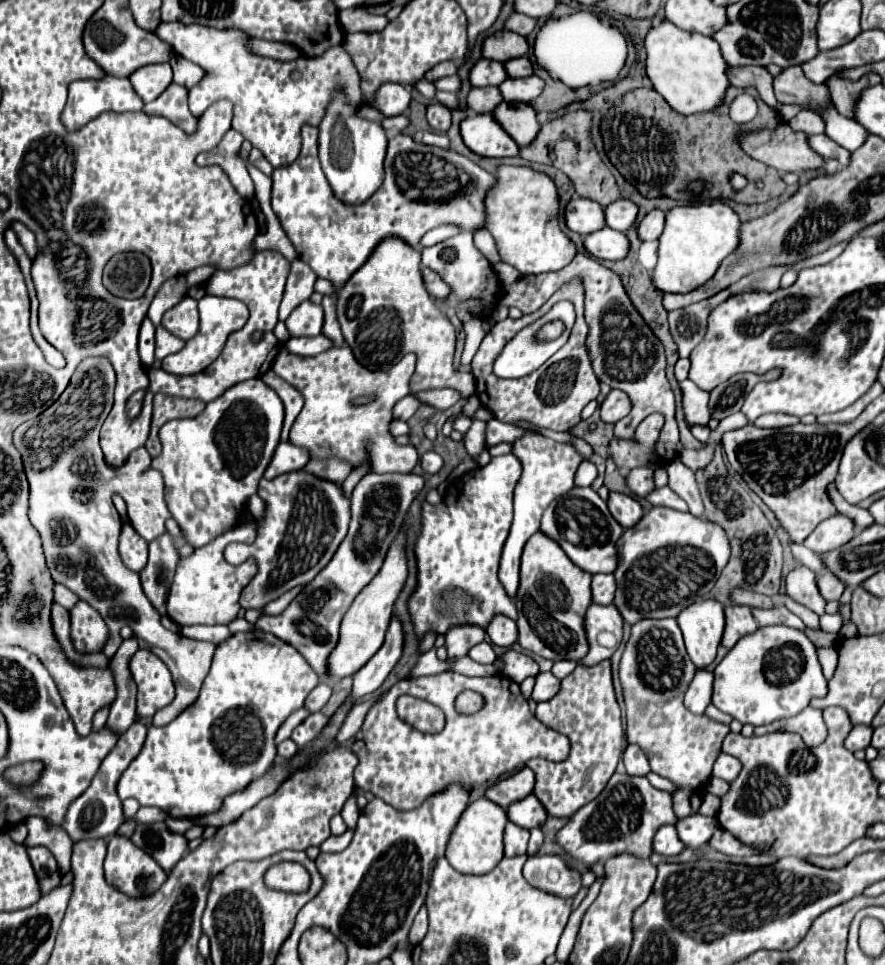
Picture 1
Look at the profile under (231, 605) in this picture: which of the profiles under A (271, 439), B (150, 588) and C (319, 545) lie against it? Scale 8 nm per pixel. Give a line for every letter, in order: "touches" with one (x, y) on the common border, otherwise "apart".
A: touches (216, 537)
B: touches (171, 586)
C: touches (243, 561)

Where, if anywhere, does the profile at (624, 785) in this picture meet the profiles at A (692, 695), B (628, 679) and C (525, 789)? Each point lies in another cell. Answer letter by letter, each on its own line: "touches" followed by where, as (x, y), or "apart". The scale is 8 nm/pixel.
A: apart
B: touches (672, 807)
C: apart

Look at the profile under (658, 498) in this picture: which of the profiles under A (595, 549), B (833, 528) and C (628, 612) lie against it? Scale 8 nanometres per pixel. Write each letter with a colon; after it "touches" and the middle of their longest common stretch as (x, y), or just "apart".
A: apart
B: apart
C: touches (671, 507)

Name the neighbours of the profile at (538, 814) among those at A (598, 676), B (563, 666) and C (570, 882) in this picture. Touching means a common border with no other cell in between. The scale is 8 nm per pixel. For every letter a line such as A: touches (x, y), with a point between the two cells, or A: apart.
A: touches (541, 803)
B: apart
C: apart

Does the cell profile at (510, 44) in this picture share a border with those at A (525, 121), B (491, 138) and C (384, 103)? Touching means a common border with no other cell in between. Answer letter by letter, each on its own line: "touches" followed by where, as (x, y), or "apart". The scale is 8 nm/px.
A: apart
B: apart
C: apart

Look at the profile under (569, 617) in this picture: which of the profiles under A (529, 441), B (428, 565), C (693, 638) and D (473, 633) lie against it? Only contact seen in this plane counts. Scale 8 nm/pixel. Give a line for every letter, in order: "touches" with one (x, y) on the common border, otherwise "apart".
A: touches (520, 561)
B: touches (516, 607)
C: apart
D: apart

